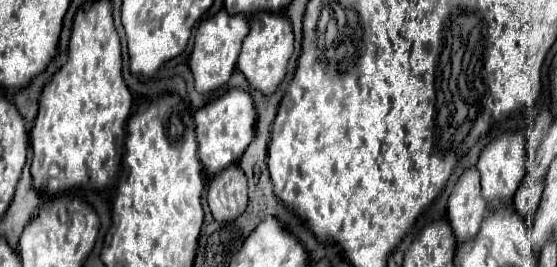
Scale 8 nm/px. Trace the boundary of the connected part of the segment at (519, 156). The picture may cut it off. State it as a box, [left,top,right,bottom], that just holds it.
[477,132,527,202]

